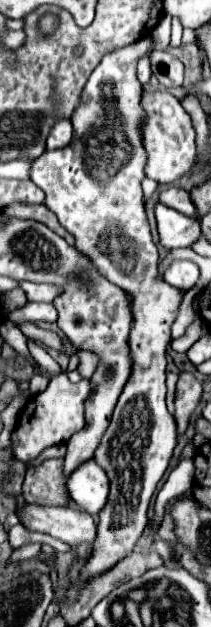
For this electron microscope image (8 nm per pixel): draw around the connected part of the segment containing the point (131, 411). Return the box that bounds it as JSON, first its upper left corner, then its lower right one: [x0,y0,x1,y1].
[31,36,183,580]

